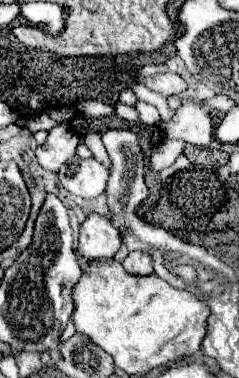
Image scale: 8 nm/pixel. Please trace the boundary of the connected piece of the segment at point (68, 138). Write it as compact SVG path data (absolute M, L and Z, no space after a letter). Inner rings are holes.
M59 124L49 130L49 138L45 144L37 148L37 162L51 172L57 172L69 156L75 156L75 148L79 144L77 134L67 126Z

